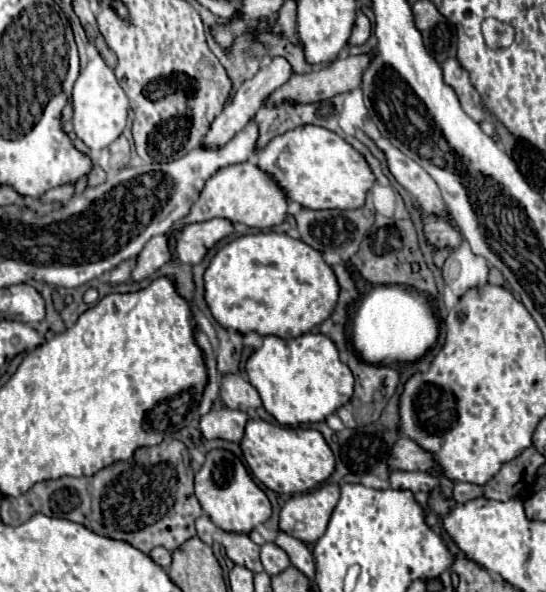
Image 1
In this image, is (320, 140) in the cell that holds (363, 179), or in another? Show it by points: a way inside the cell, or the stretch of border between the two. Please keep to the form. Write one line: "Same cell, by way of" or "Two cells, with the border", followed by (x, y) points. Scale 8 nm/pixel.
Same cell, by way of (335, 169)

